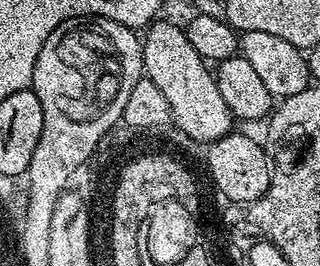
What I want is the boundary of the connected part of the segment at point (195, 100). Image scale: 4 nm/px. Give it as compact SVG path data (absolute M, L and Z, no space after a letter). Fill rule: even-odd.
M163 18L148 24L142 35L144 49L144 75L162 91L175 126L200 145L213 143L215 139L233 130L234 120L222 93L218 93L215 74L209 64L190 45L187 30L172 25Z

